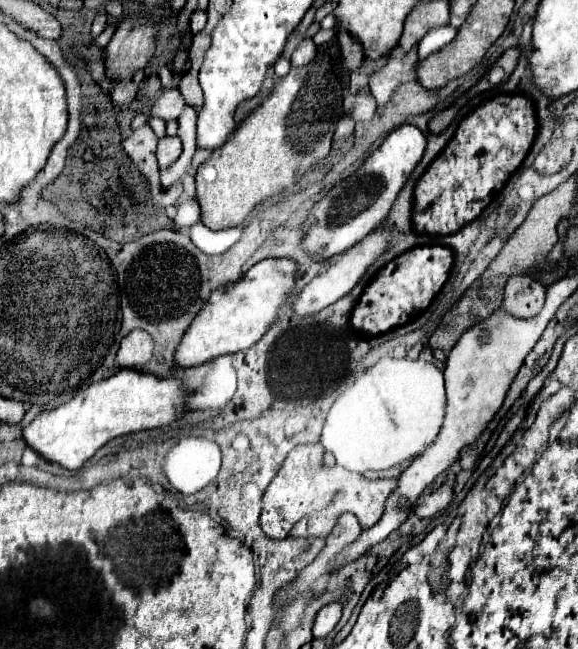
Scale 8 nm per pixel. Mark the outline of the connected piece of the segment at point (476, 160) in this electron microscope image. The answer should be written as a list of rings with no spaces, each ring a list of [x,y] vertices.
[[[497,95],[485,105],[477,107],[471,115],[467,115],[453,139],[445,145],[445,149],[433,159],[429,169],[423,173],[423,177],[417,181],[413,191],[413,231],[415,233],[427,233],[427,235],[453,235],[457,233],[465,223],[471,223],[479,217],[479,213],[485,209],[485,205],[503,189],[509,175],[521,165],[525,159],[537,131],[537,119],[533,115],[531,101],[523,95]]]

